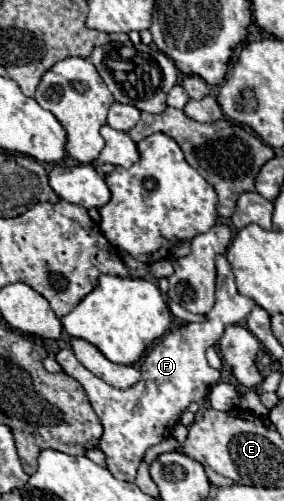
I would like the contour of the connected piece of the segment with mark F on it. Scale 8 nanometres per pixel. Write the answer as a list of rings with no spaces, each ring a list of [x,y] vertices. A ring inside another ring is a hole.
[[[216,256],[216,268],[218,268],[218,286],[216,286],[216,304],[206,314],[204,322],[188,322],[184,326],[178,326],[176,330],[162,336],[154,348],[140,360],[142,378],[126,388],[112,388],[98,376],[94,376],[88,368],[84,368],[72,350],[60,350],[56,354],[56,362],[62,366],[62,370],[76,378],[82,388],[86,390],[94,412],[98,414],[104,434],[100,438],[98,448],[106,456],[106,468],[116,476],[118,480],[134,482],[138,466],[144,458],[144,452],[152,448],[154,444],[160,444],[172,434],[172,428],[178,424],[180,414],[188,408],[190,402],[202,404],[206,394],[210,392],[210,386],[220,382],[220,372],[214,370],[206,360],[206,348],[216,346],[220,342],[220,336],[224,334],[226,326],[240,324],[246,320],[250,310],[254,308],[254,300],[250,296],[244,296],[236,288],[236,280],[230,268],[230,262],[226,256]]]

